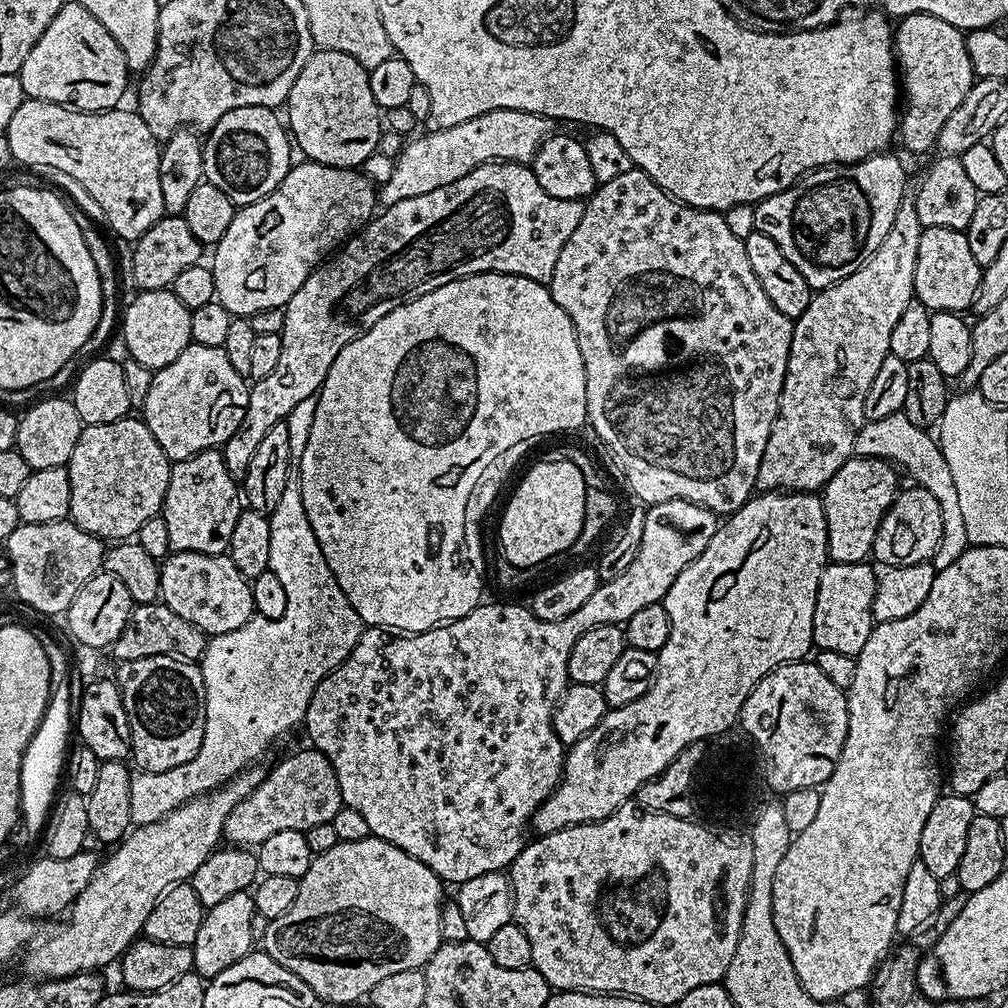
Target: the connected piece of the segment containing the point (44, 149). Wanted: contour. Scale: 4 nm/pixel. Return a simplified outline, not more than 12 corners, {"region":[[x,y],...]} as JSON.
{"region":[[25,98],[17,165],[72,172],[115,235],[162,215],[161,145],[139,114]]}

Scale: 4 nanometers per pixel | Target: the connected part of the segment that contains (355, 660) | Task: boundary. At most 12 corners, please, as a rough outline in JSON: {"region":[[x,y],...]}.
{"region":[[644,512],[574,614],[365,627],[302,721],[343,807],[445,885],[560,785],[574,642],[658,604],[717,513]]}

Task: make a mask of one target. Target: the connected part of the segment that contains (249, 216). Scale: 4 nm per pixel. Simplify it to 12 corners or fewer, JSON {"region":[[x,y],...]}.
{"region":[[289,168],[210,259],[233,317],[283,308],[373,219],[355,168]]}

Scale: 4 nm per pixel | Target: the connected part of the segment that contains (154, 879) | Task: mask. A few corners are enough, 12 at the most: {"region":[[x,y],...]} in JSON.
{"region":[[249,766],[133,827],[49,940],[36,982],[115,965],[170,886],[216,851]]}

